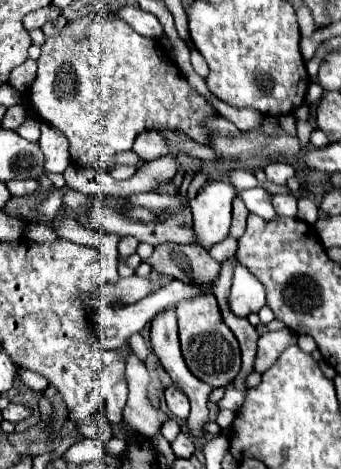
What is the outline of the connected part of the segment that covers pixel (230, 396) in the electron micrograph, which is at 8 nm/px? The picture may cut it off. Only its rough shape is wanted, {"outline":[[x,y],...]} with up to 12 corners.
{"outline":[[233,386],[219,400],[219,410],[235,410],[243,404],[243,392]]}

